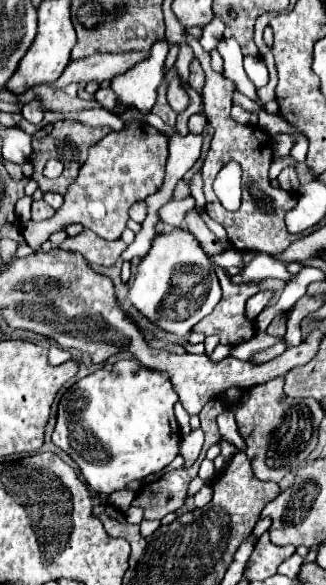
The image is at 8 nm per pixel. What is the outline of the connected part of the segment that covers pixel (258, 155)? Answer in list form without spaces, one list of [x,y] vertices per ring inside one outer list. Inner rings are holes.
[[[187,35],[189,45],[195,51],[195,57],[201,61],[203,71],[205,71],[205,87],[203,87],[203,97],[205,97],[205,113],[209,119],[209,125],[215,129],[213,139],[211,139],[211,149],[205,157],[203,163],[203,181],[205,181],[205,197],[207,197],[207,205],[205,211],[219,221],[229,237],[229,243],[239,249],[239,251],[285,251],[291,241],[307,235],[307,233],[299,233],[293,235],[287,231],[285,227],[285,213],[289,209],[293,209],[293,205],[297,205],[297,195],[283,191],[283,189],[273,189],[269,185],[269,157],[273,157],[273,145],[269,145],[271,137],[261,129],[261,127],[251,127],[251,125],[239,125],[237,121],[231,119],[229,111],[231,111],[231,99],[233,99],[233,82],[225,79],[221,73],[211,69],[209,63],[209,53],[203,51],[201,43]],[[235,159],[241,169],[243,169],[243,203],[237,211],[225,211],[225,207],[219,203],[217,195],[213,193],[211,185],[216,178],[217,173],[229,161]]]

